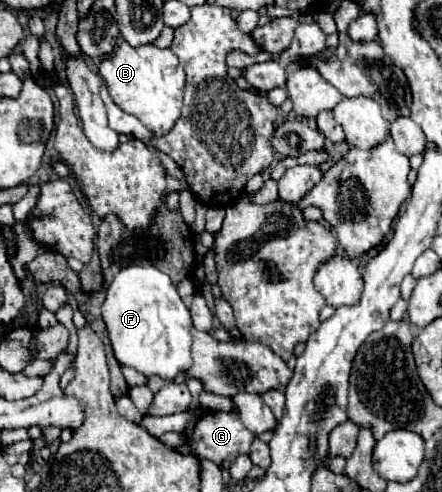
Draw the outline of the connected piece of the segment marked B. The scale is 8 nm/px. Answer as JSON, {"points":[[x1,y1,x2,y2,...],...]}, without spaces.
{"points":[[119,44,117,50,103,60,99,68,105,86,113,102,127,114,137,116,155,136,165,136,181,116,185,72,177,56,167,48,161,50,155,44,145,44,133,48,129,44]]}

